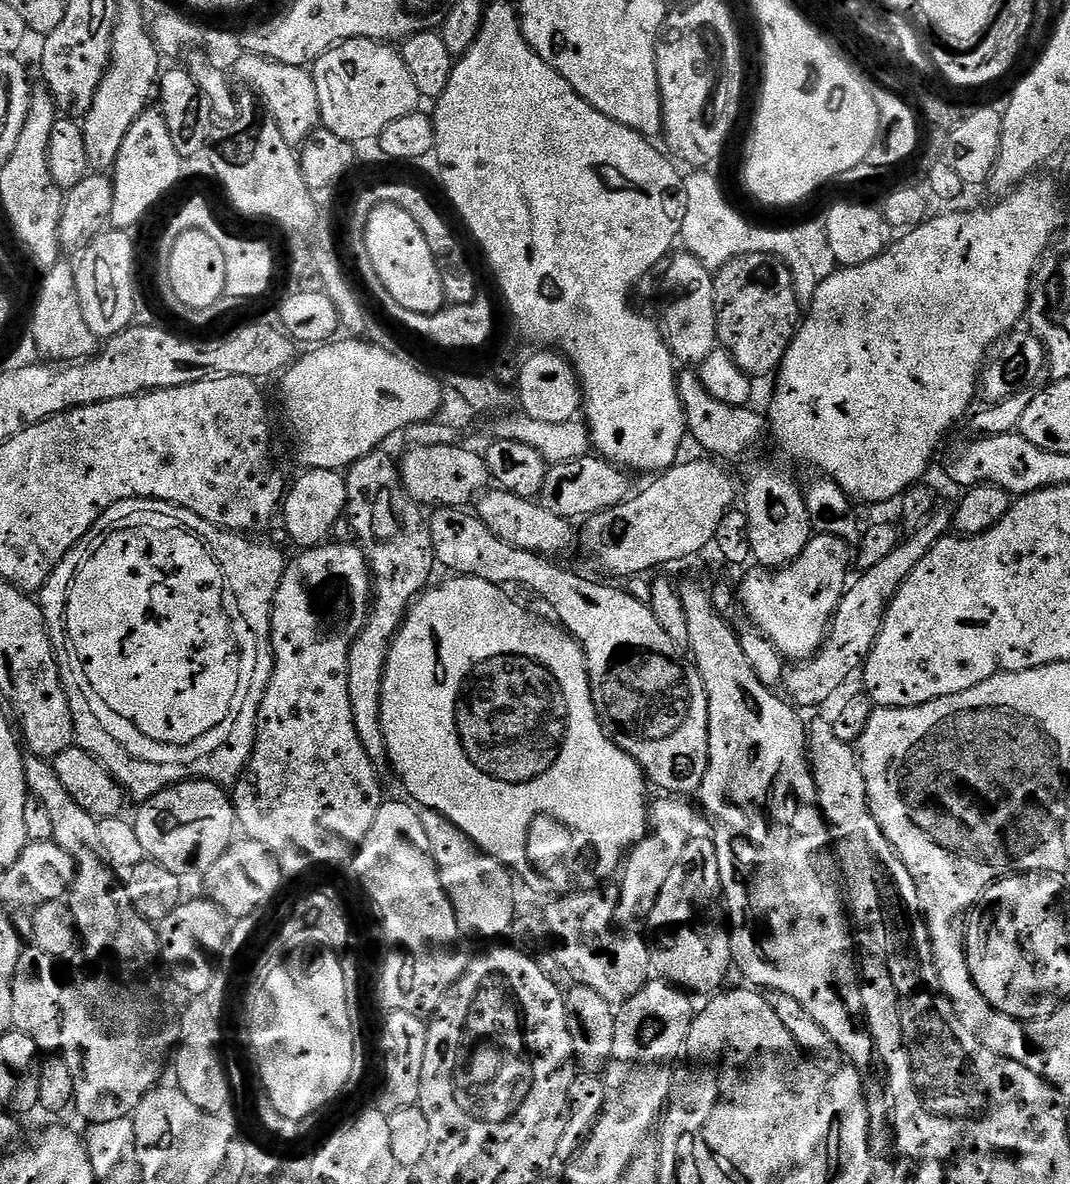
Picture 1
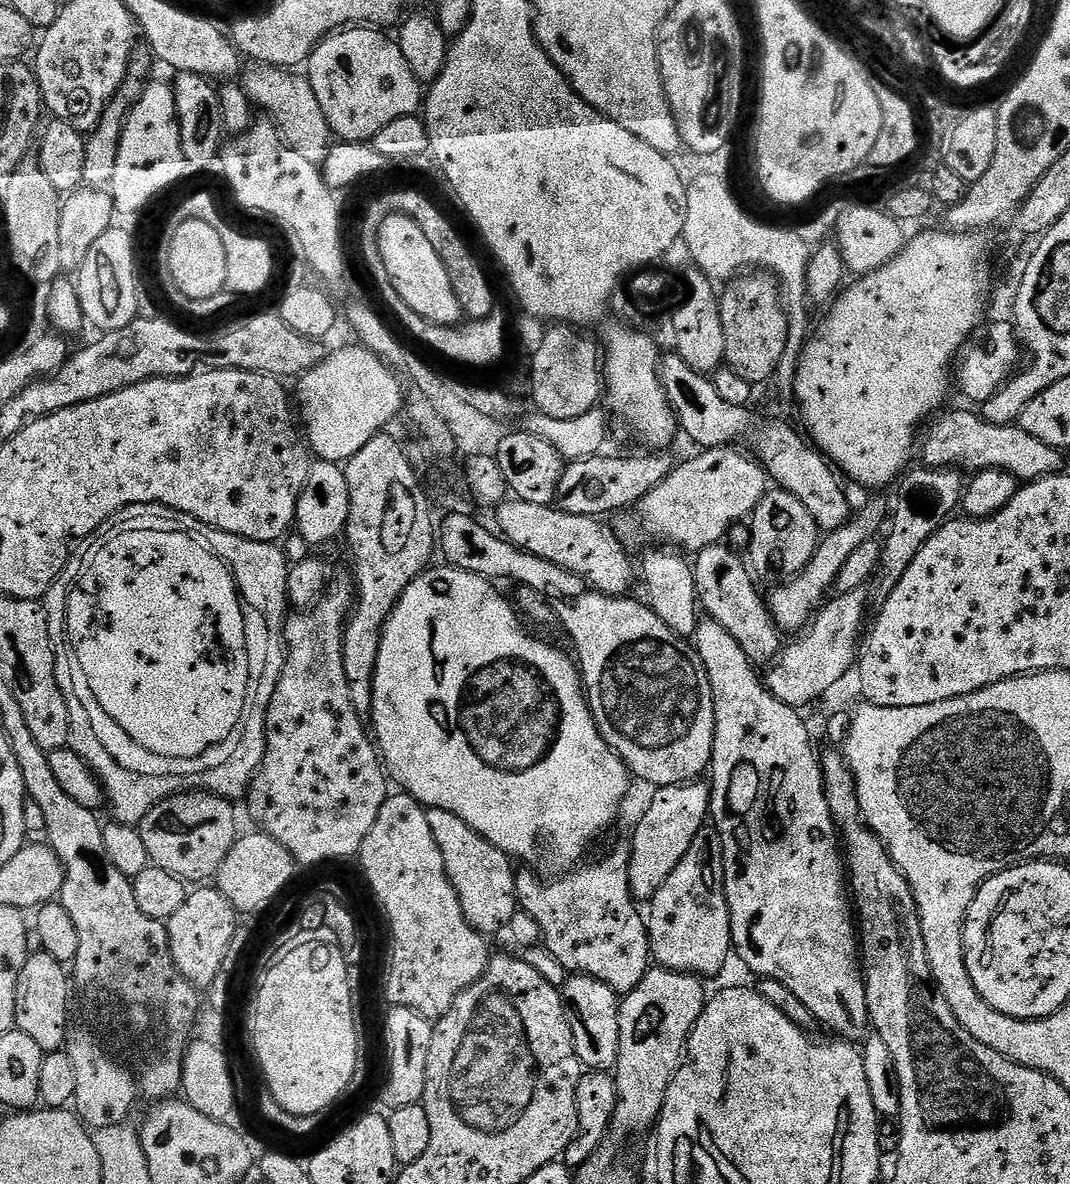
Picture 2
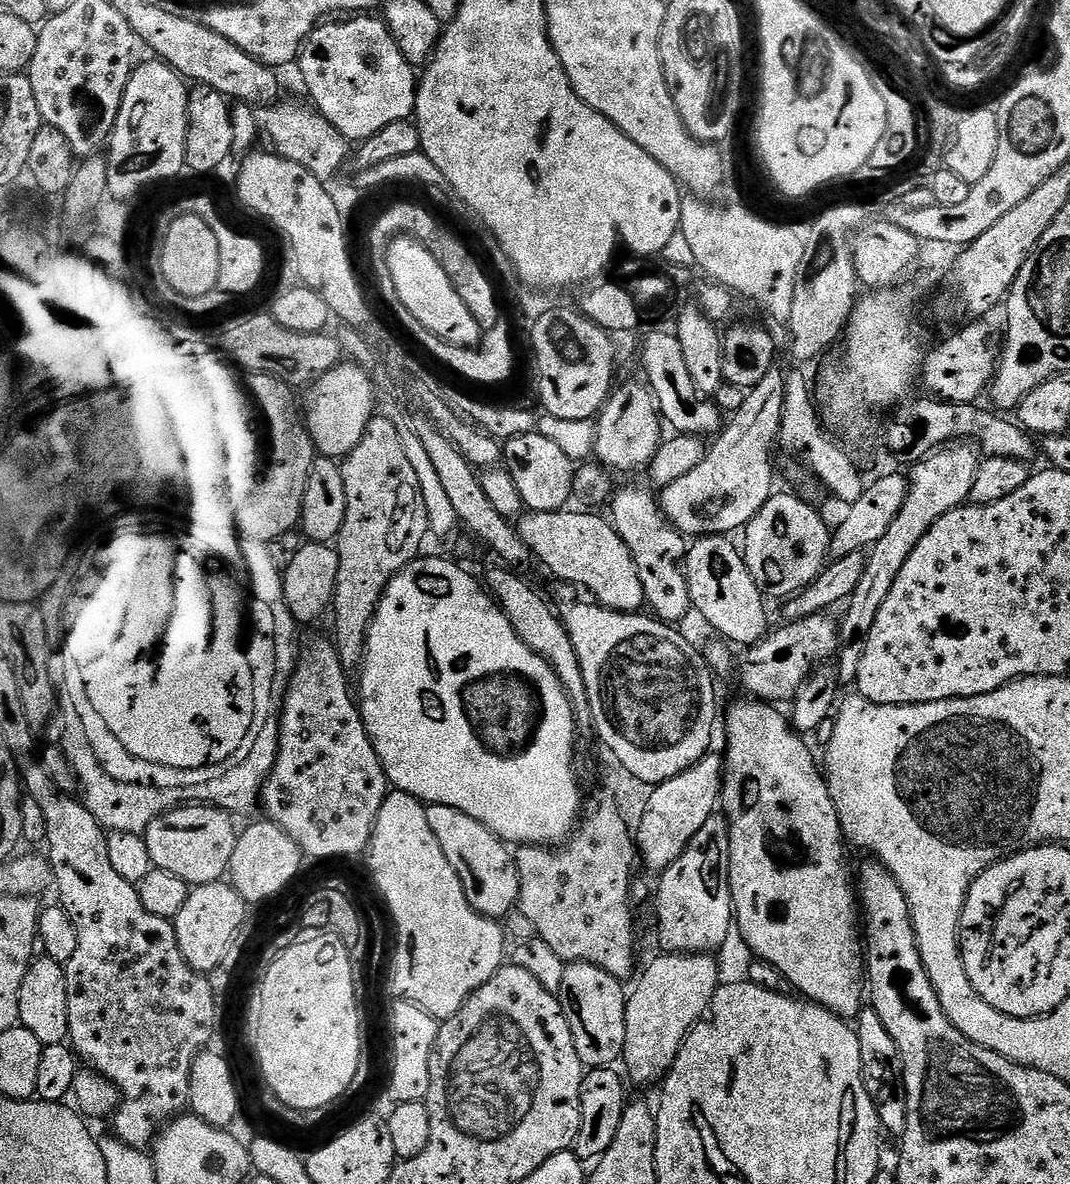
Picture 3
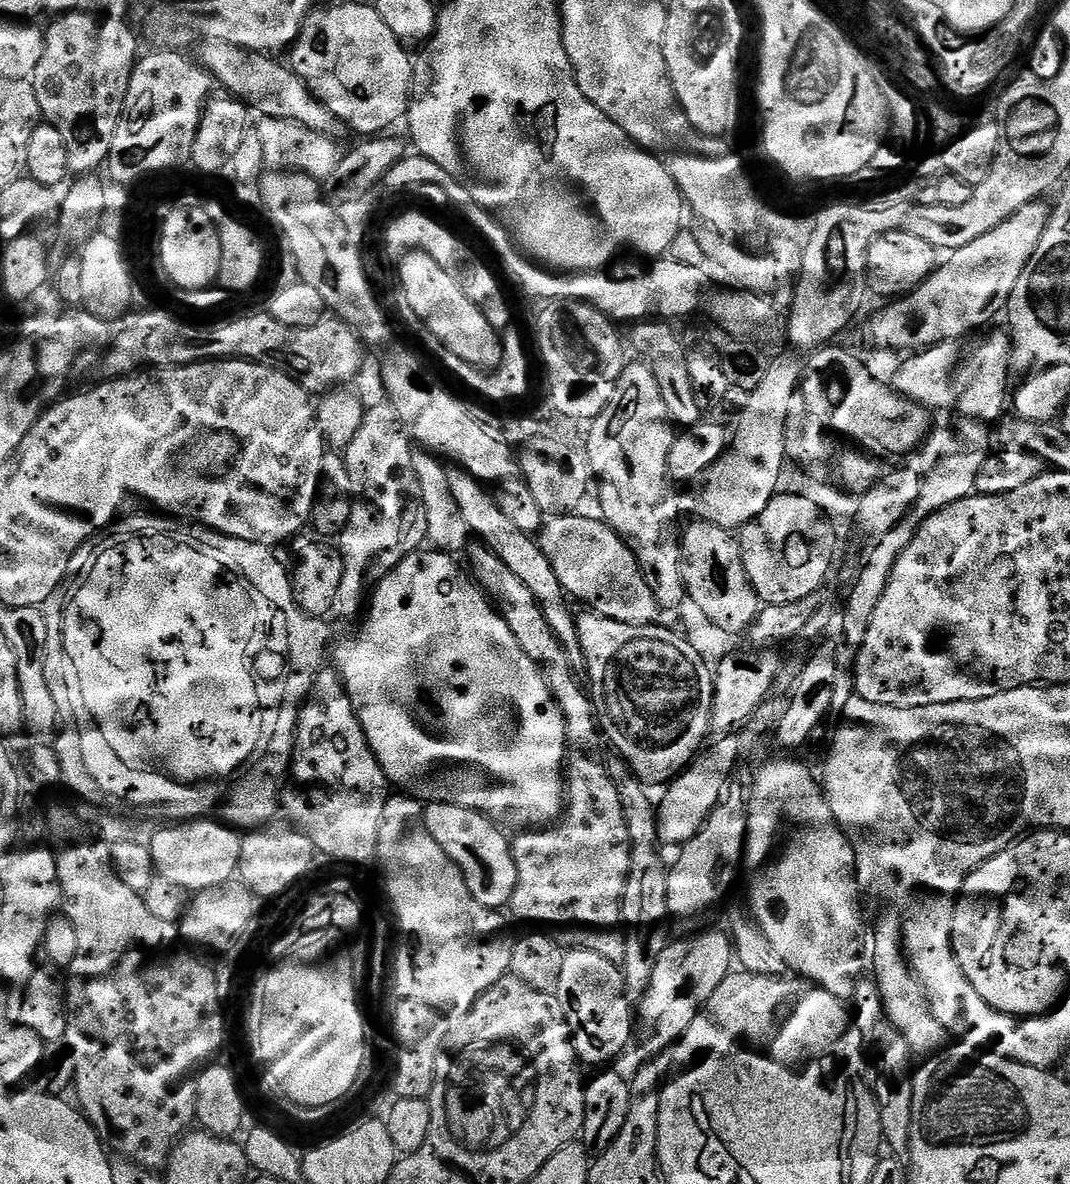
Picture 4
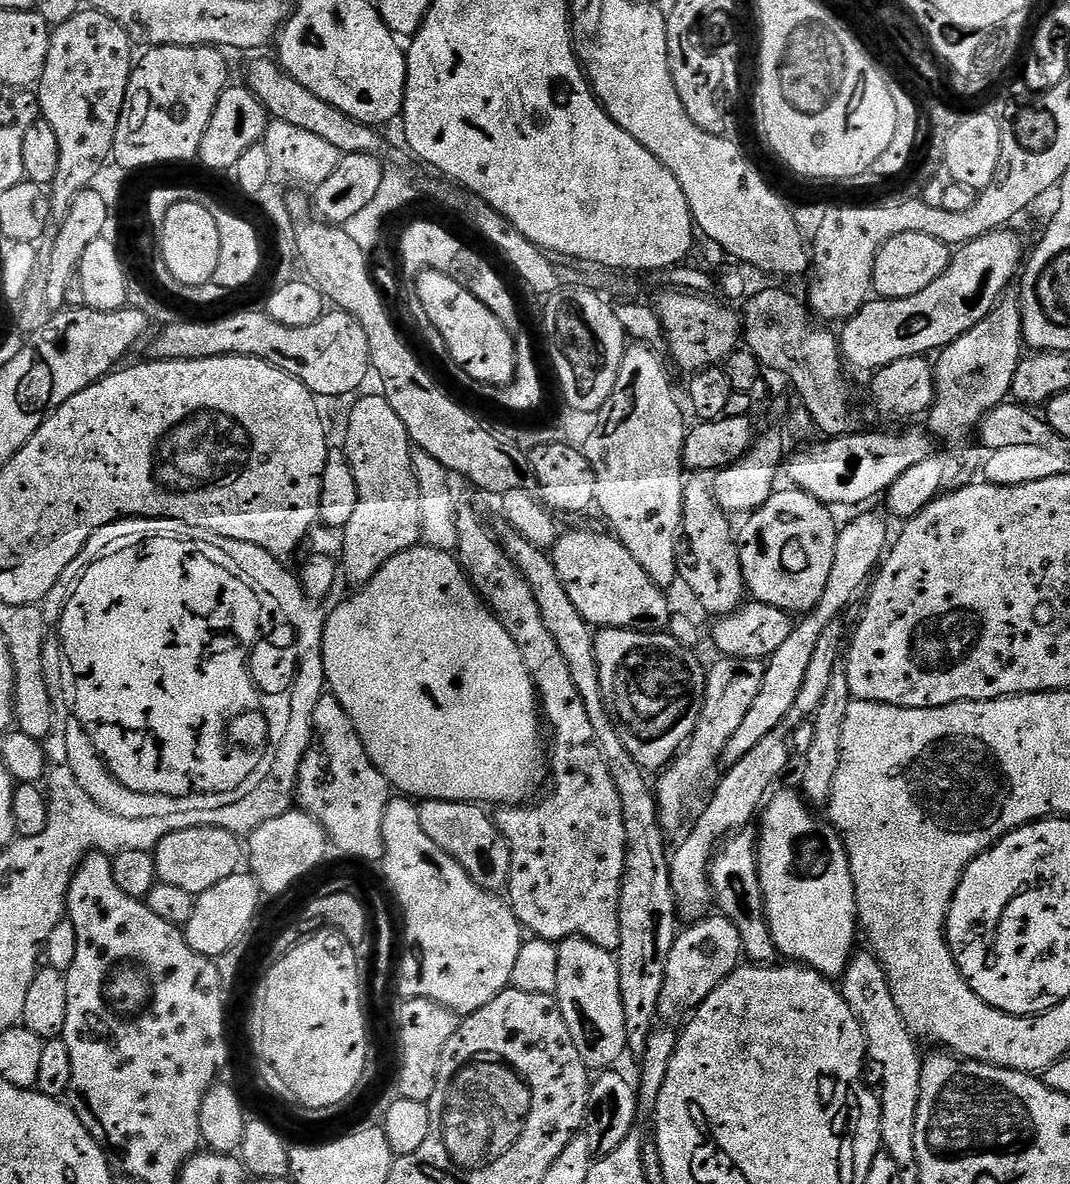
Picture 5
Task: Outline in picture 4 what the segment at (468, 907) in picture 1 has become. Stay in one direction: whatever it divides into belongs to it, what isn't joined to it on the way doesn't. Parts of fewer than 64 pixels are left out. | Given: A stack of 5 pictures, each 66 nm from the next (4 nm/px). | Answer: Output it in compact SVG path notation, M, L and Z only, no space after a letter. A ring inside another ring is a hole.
M443 802L425 803L424 821L426 830L430 830L430 838L434 838L458 866L470 894L487 908L507 909L518 882L518 870L514 866L509 837L500 833L501 825L478 810Z

